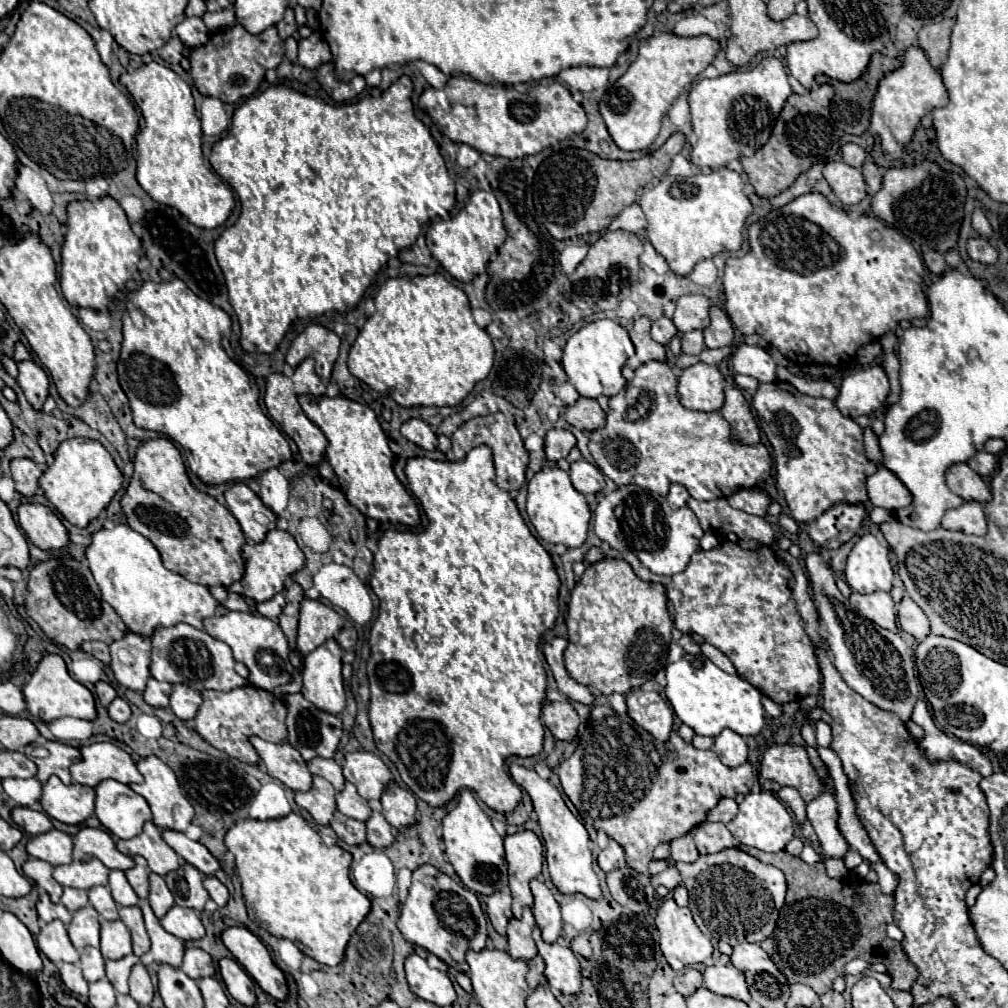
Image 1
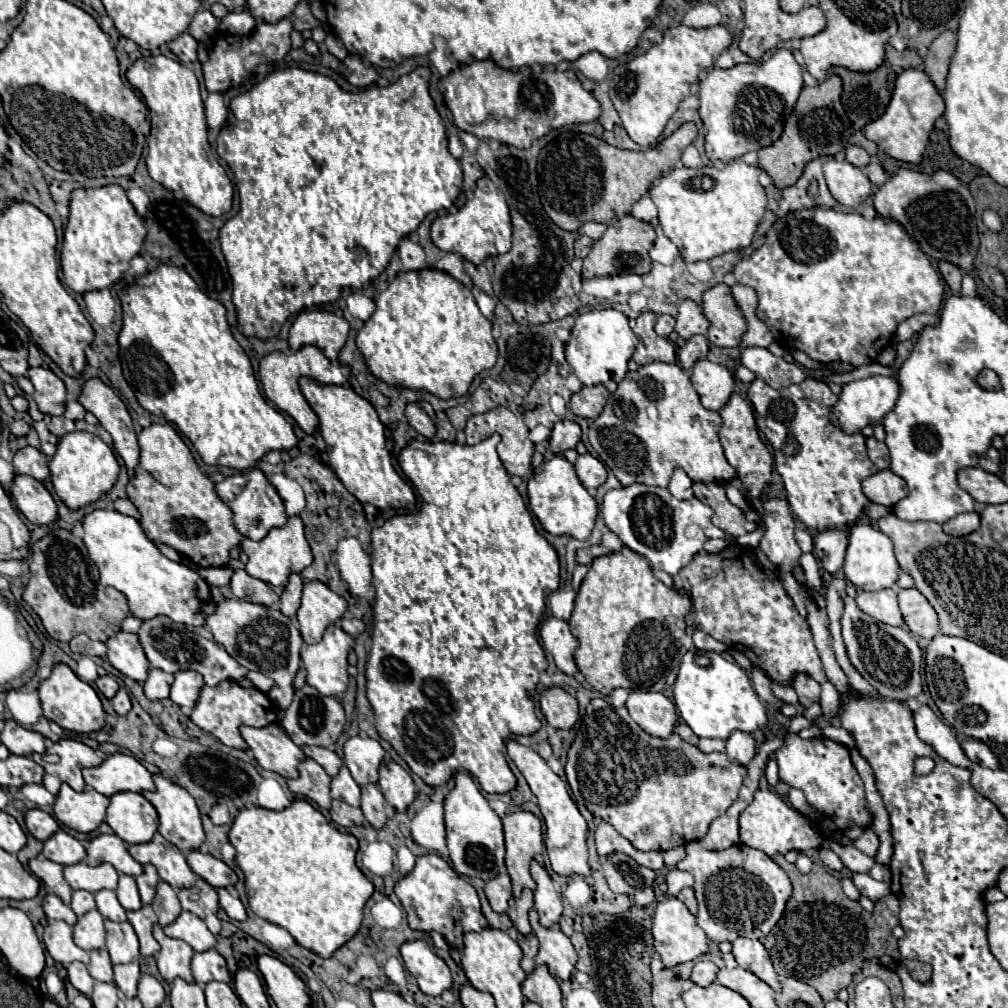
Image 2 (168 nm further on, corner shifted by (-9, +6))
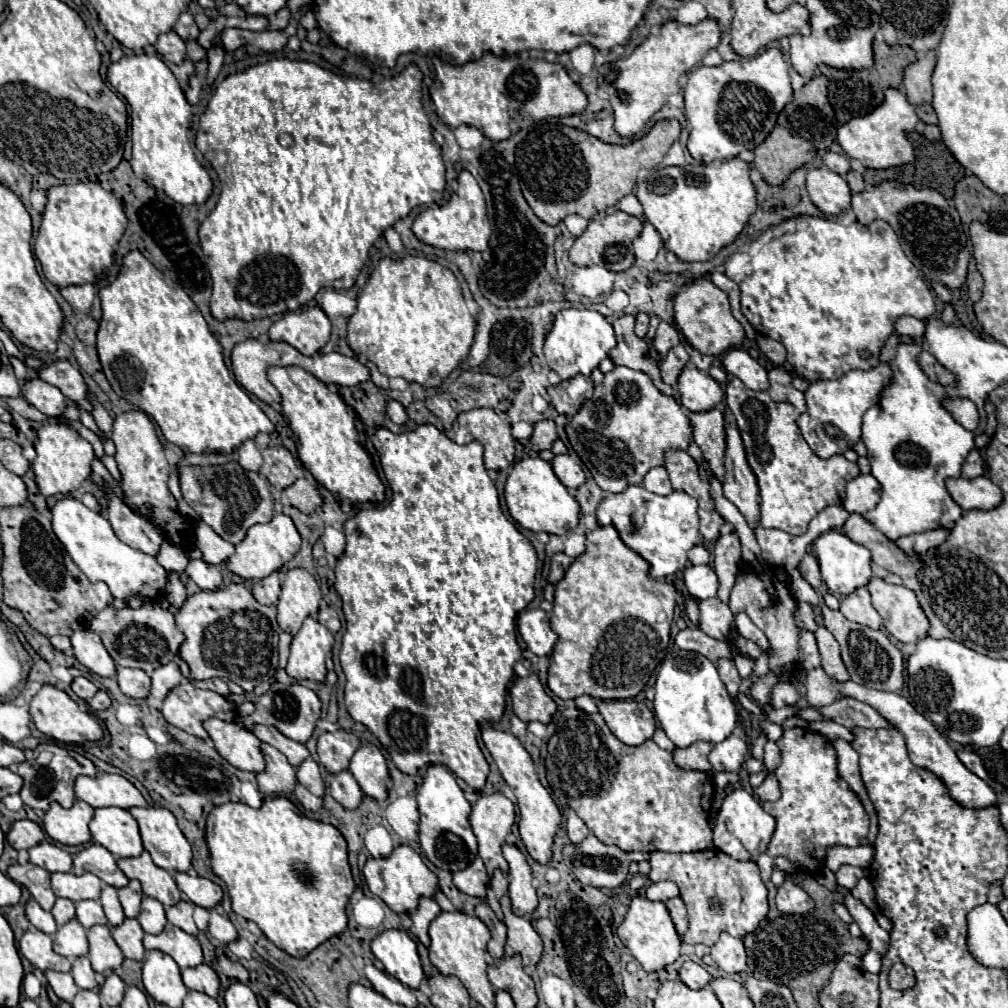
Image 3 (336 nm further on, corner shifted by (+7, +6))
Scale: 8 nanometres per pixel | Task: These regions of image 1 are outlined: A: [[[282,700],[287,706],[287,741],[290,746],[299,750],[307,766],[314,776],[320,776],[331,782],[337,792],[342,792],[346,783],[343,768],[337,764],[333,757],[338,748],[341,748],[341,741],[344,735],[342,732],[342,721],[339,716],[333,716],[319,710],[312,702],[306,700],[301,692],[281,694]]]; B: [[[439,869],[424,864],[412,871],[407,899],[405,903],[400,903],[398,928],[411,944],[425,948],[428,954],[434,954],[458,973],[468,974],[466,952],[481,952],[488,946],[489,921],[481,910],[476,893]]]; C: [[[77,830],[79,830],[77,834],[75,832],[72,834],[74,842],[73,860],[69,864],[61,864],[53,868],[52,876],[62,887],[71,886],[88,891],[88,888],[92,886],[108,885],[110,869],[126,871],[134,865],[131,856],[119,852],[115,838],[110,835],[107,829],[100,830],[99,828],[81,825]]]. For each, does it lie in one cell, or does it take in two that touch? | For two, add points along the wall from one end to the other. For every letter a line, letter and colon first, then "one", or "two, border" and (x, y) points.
A: two, border (332, 759), (315, 757), (308, 763)
B: one
C: two, border (73, 859), (85, 860), (96, 857), (109, 869)

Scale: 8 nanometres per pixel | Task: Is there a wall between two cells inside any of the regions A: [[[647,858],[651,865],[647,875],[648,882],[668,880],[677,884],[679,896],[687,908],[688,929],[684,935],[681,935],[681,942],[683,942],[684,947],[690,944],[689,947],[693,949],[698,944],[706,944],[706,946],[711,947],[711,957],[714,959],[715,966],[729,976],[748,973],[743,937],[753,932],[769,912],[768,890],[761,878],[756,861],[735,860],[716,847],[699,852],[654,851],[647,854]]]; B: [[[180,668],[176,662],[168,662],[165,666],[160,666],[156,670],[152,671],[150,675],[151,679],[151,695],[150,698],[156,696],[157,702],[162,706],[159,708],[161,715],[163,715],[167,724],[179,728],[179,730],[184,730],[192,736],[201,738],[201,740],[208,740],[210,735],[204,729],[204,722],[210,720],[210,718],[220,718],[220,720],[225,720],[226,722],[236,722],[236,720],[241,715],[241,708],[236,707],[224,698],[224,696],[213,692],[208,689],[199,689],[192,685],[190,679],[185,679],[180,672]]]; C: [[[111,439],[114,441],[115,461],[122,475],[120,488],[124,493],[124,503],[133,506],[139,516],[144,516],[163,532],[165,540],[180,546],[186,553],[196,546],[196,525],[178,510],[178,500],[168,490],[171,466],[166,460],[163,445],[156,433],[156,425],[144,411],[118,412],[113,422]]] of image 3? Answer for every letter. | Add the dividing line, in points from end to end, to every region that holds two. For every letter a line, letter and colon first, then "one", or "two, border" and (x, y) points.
A: two, border (742, 938), (731, 935), (727, 931), (722, 931), (710, 946)
B: two, border (184, 679), (170, 691), (158, 702)
C: one

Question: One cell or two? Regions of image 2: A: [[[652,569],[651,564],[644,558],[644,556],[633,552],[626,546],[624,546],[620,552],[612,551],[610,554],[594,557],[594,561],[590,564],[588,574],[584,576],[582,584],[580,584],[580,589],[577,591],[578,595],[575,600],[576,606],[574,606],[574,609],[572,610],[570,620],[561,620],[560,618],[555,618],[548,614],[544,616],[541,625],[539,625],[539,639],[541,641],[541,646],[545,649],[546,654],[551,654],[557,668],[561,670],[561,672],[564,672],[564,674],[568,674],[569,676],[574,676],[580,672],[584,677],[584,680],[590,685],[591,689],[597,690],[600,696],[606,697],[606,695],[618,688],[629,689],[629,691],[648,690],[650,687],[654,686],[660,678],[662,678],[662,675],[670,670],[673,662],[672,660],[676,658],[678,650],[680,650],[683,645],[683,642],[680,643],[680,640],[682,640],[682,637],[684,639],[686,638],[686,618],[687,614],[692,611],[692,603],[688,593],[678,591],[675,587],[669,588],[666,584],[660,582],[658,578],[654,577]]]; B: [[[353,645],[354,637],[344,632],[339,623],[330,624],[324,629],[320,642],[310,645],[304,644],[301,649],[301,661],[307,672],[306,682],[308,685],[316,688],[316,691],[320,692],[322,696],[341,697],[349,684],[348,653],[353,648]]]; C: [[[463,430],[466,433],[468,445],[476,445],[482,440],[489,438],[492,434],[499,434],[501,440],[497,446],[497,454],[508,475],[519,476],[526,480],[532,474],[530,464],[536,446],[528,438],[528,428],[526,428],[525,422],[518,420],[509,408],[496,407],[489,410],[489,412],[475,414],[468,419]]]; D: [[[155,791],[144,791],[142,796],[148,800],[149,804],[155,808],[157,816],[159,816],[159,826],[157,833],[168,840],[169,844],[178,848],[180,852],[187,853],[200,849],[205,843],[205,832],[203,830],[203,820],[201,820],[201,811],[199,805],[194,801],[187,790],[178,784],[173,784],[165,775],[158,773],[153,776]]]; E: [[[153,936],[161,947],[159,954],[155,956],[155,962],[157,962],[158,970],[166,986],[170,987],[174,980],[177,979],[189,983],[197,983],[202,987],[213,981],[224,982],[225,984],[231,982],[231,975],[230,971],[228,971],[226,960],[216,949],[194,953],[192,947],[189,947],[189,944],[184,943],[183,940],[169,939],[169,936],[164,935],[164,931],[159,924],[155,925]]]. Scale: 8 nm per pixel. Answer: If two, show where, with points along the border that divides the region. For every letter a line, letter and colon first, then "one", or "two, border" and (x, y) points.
A: two, border (568, 621), (569, 631), (578, 642), (577, 648), (573, 653), (573, 660), (579, 671)
B: one
C: one
D: one
E: two, border (194, 953), (190, 960), (190, 969), (195, 982)

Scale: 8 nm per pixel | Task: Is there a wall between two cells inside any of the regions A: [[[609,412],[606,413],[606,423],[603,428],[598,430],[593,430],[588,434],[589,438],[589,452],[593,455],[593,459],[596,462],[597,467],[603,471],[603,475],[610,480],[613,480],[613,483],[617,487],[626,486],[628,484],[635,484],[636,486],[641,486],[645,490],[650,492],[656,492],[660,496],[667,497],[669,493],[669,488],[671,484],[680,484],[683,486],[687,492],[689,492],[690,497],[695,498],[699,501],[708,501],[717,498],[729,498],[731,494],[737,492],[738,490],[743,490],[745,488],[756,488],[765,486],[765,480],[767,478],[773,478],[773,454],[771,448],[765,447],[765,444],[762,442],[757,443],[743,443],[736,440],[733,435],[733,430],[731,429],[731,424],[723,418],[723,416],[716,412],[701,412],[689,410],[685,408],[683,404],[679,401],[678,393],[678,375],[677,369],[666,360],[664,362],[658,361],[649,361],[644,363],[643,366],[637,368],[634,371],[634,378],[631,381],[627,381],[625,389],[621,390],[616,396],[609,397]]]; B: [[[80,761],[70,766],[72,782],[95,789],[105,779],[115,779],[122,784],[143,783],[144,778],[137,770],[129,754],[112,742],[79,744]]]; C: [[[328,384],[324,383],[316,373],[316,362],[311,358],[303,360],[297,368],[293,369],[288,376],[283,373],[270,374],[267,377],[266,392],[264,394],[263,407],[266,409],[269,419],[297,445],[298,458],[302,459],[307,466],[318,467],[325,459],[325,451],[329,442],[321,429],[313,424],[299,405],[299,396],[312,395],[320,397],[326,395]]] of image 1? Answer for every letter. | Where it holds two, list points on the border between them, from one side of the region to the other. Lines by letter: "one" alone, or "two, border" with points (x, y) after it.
A: one
B: one
C: one

